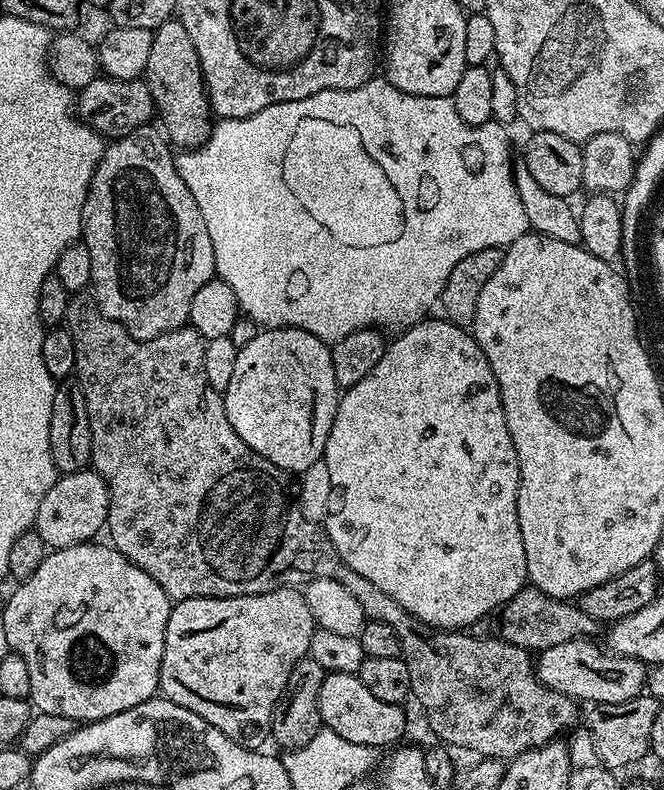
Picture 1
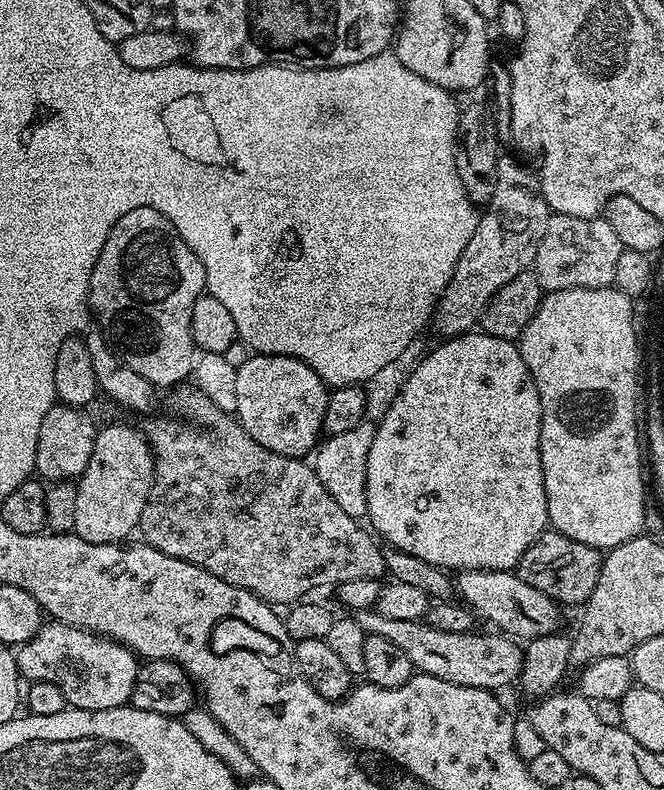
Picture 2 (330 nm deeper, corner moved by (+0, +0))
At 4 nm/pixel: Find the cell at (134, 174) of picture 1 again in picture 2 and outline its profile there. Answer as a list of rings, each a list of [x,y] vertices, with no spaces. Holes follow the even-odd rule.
[[[139,208],[130,210],[130,214],[122,214],[110,230],[106,246],[102,246],[102,254],[98,254],[98,262],[92,271],[88,302],[95,323],[96,320],[100,323],[97,324],[99,331],[104,333],[116,355],[130,366],[130,370],[138,370],[142,378],[164,390],[191,377],[198,349],[192,342],[190,318],[194,302],[198,302],[205,292],[204,267],[198,254],[186,246],[183,238],[173,230],[169,220],[158,214],[158,210]]]

